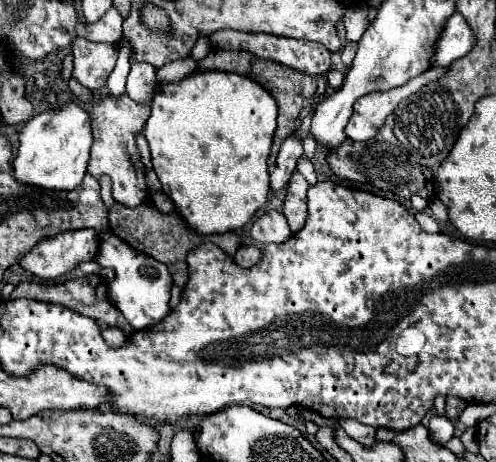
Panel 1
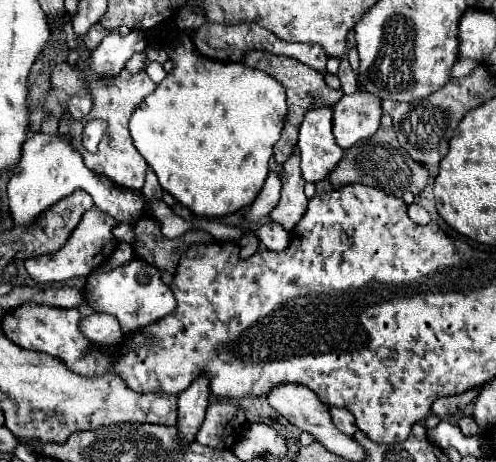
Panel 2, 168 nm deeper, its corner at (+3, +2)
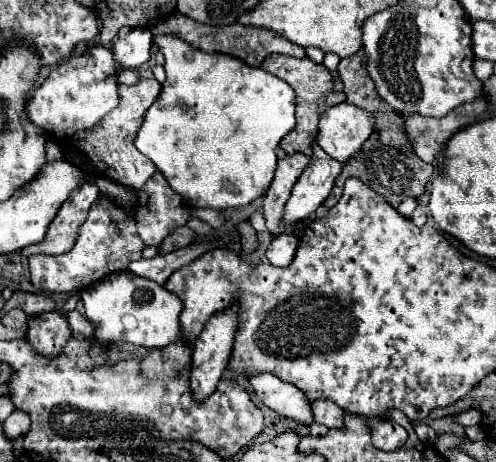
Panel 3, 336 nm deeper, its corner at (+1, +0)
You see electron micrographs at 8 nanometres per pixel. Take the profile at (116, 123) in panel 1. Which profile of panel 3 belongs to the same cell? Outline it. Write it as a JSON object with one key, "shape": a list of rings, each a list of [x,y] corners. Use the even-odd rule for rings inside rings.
{"shape":[[[141,78],[133,86],[119,84],[119,98],[121,98],[119,106],[115,110],[111,110],[109,114],[105,114],[101,118],[101,122],[97,126],[93,126],[91,130],[85,130],[85,132],[79,132],[79,134],[73,134],[71,138],[67,138],[63,142],[63,146],[75,146],[75,150],[83,150],[83,154],[87,154],[87,162],[91,162],[91,168],[95,168],[95,172],[99,176],[111,178],[113,182],[139,190],[139,186],[143,186],[157,168],[153,162],[149,162],[149,158],[145,158],[133,146],[133,140],[137,136],[137,130],[141,128],[145,110],[159,96],[159,90],[161,90],[161,84],[155,78]]]}

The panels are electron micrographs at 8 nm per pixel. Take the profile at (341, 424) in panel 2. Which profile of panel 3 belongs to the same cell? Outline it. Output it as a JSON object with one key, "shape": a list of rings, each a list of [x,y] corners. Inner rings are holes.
{"shape":[[[315,400],[313,416],[317,424],[323,424],[327,428],[343,428],[345,412],[333,400]]]}

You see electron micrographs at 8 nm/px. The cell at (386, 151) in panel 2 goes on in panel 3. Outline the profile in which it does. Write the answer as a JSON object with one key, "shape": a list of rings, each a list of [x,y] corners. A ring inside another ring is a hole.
{"shape":[[[373,132],[371,138],[363,144],[363,148],[345,162],[343,172],[335,180],[335,188],[331,190],[329,198],[325,200],[325,208],[331,208],[341,198],[343,184],[345,184],[345,180],[349,176],[359,178],[371,190],[381,194],[393,208],[397,208],[409,196],[419,198],[425,192],[425,184],[429,182],[431,174],[433,174],[433,166],[431,164],[425,164],[423,160],[419,160],[413,152],[411,154],[399,154],[399,150],[387,150],[387,146],[379,146],[379,134]]]}

